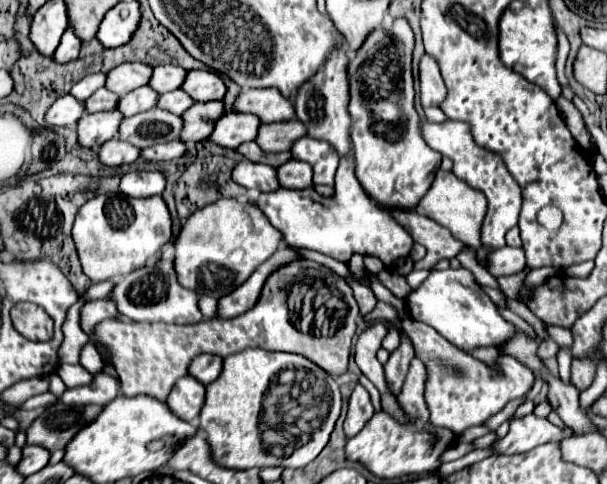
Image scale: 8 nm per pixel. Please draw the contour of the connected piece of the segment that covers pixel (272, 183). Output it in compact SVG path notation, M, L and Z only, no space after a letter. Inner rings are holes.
M241 160L233 170L233 180L245 188L257 188L259 192L279 190L277 168L269 164L257 164L249 160Z

